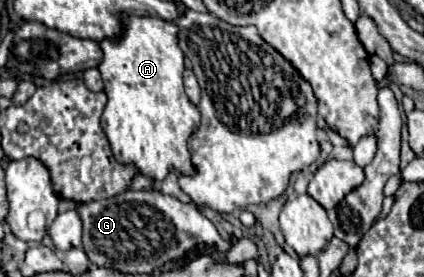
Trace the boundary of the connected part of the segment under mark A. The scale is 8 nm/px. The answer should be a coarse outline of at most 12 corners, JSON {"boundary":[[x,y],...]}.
{"boundary":[[125,16],[99,42],[115,158],[193,174],[199,110],[179,28]]}

